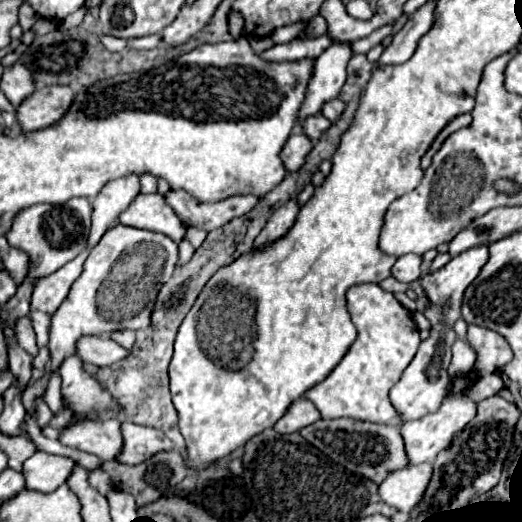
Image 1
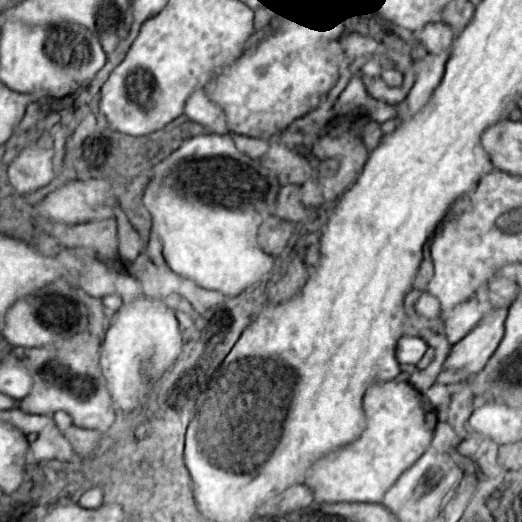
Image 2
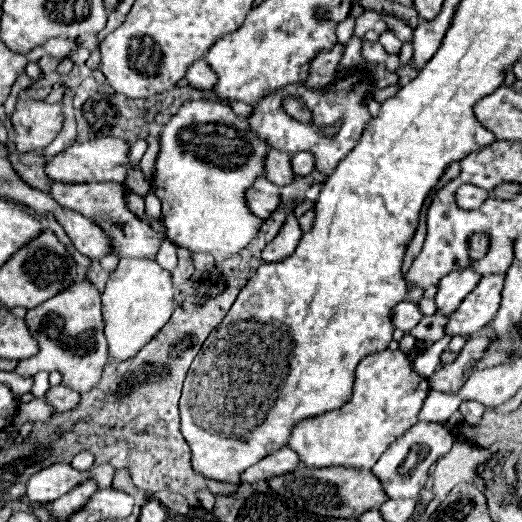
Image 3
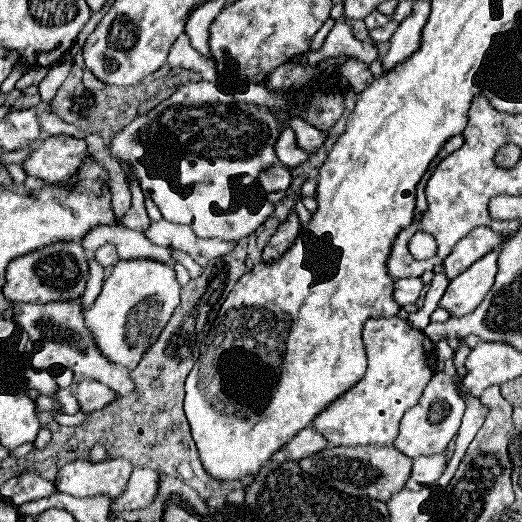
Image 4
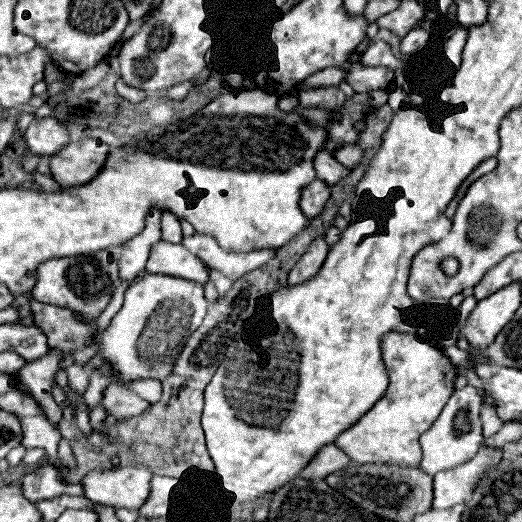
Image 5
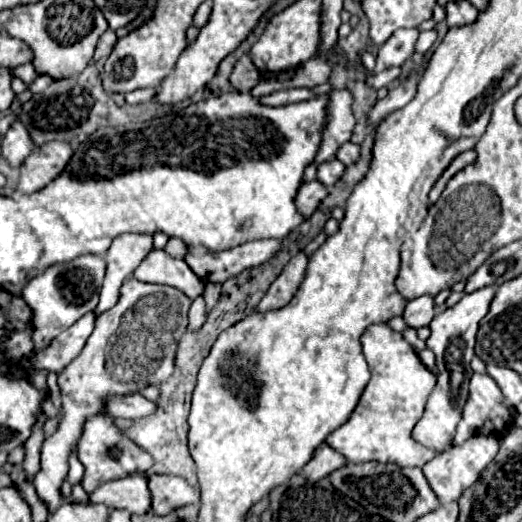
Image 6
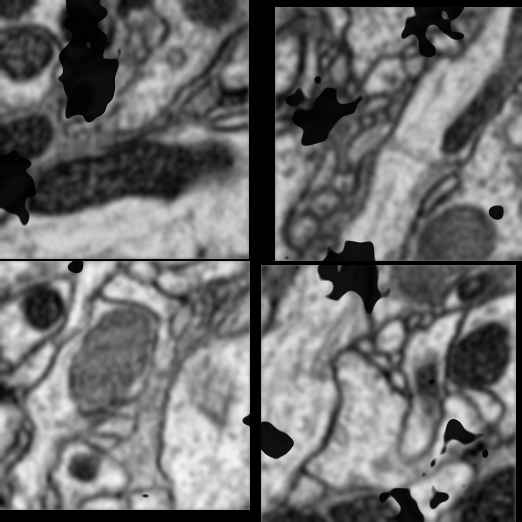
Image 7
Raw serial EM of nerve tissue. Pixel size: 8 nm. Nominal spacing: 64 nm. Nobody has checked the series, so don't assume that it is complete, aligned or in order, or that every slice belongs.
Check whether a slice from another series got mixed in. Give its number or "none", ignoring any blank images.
none

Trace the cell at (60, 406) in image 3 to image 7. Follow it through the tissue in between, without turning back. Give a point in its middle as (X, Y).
(119, 426)

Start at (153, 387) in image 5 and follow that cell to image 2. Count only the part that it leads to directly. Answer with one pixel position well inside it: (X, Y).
(66, 375)

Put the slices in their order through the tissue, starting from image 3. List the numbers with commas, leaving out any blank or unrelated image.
3, 2, 4, 5, 1, 6, 7

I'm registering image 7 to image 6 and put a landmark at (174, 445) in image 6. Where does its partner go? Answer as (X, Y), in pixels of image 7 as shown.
(145, 462)

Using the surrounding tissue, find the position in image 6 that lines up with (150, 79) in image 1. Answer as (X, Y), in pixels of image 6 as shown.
(155, 130)

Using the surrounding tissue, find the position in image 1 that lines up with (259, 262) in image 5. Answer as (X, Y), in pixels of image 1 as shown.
(230, 211)

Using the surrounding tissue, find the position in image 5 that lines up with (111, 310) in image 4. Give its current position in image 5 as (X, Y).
(135, 315)

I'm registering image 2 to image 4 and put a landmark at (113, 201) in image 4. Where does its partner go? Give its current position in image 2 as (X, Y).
(121, 249)

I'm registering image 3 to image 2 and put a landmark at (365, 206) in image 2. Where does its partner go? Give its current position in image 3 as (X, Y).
(363, 173)

